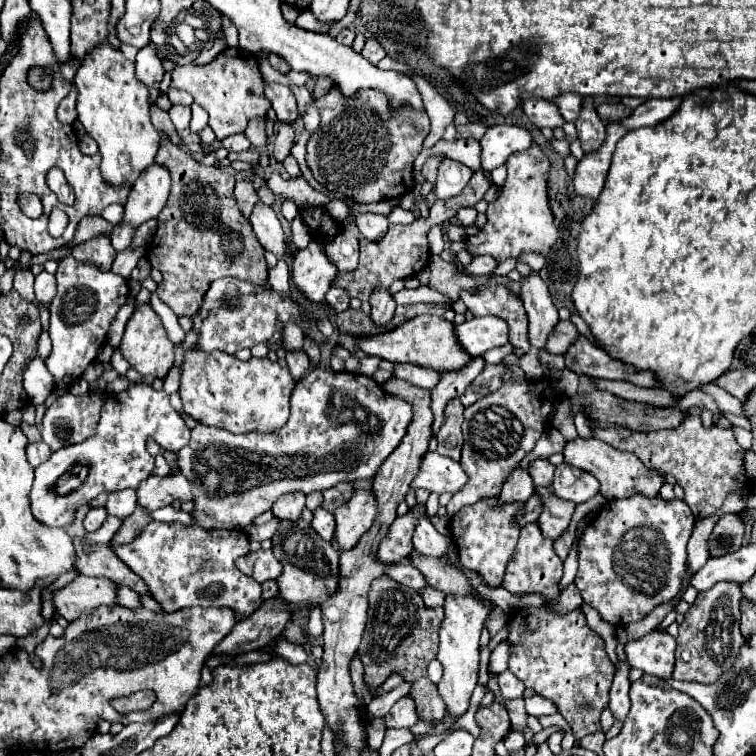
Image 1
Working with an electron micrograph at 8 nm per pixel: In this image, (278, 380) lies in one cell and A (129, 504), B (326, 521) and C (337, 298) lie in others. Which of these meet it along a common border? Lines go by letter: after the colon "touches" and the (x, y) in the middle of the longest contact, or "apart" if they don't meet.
A: apart
B: apart
C: apart

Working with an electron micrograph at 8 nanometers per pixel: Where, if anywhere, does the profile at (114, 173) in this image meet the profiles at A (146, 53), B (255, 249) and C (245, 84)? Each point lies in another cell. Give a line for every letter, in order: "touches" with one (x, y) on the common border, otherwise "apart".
A: touches (142, 82)
B: touches (157, 147)
C: apart

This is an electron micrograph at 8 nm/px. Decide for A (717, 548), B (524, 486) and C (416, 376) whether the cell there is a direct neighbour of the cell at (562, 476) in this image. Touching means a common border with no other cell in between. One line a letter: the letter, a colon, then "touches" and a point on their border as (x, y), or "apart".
A: apart
B: apart
C: apart

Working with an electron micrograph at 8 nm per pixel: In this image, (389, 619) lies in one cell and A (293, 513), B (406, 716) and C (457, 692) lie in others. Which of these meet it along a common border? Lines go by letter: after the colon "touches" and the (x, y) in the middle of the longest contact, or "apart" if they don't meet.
A: apart
B: touches (415, 705)
C: touches (438, 632)

